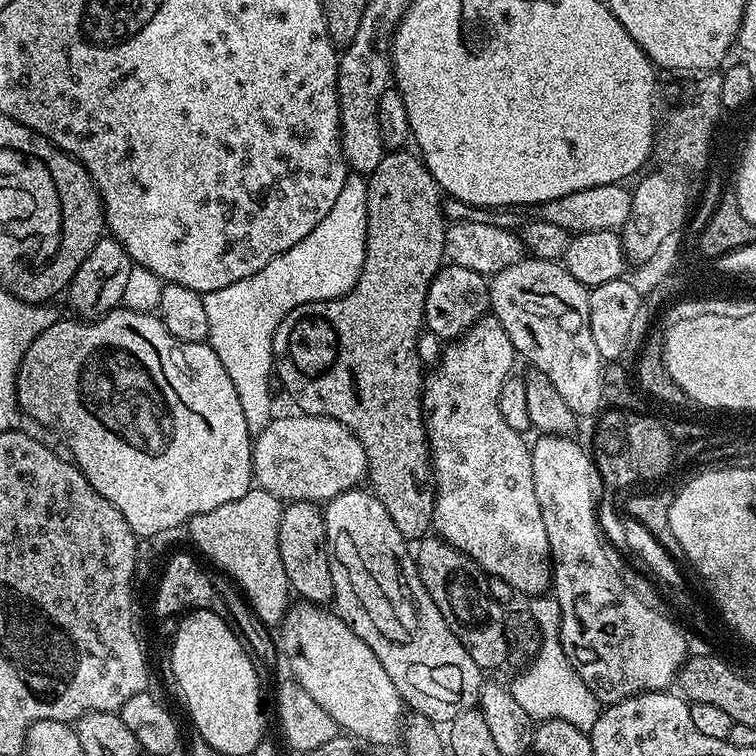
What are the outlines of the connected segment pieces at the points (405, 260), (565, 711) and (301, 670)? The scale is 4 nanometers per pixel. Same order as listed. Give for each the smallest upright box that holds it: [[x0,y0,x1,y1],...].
[[272,150,446,542],[509,594,602,733],[278,603,406,744]]

